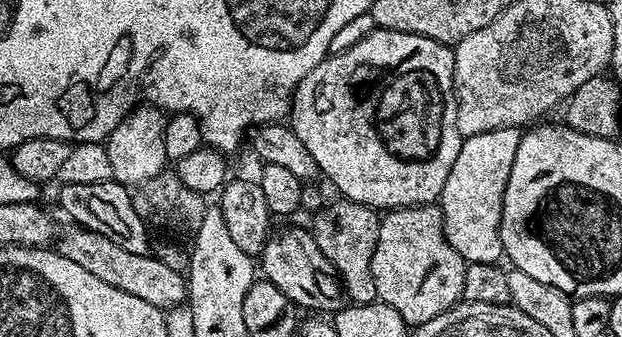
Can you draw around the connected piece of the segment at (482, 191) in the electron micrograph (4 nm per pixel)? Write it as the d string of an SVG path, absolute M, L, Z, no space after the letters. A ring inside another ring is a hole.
M494 129L464 137L461 151L457 151L457 160L449 170L449 179L445 179L439 200L444 233L448 243L468 264L496 264L504 254L499 227L503 218L505 187L509 183L509 171L520 136L519 129Z

